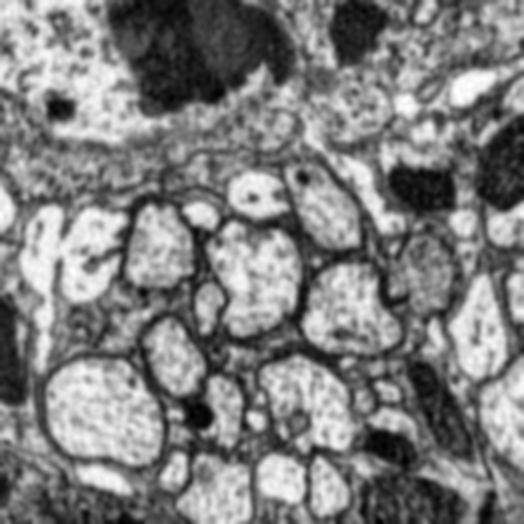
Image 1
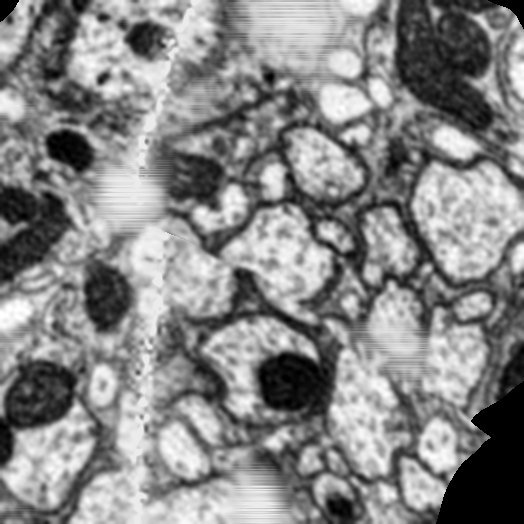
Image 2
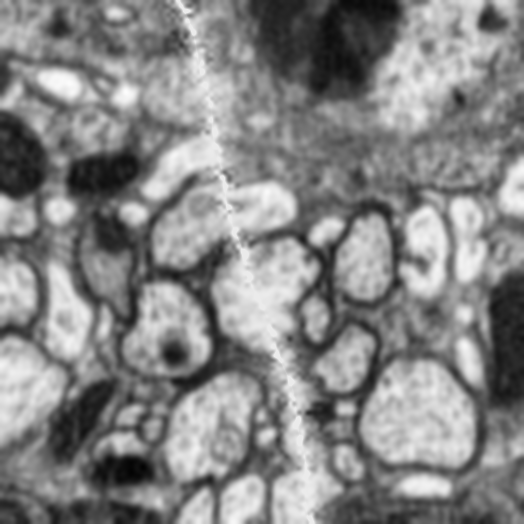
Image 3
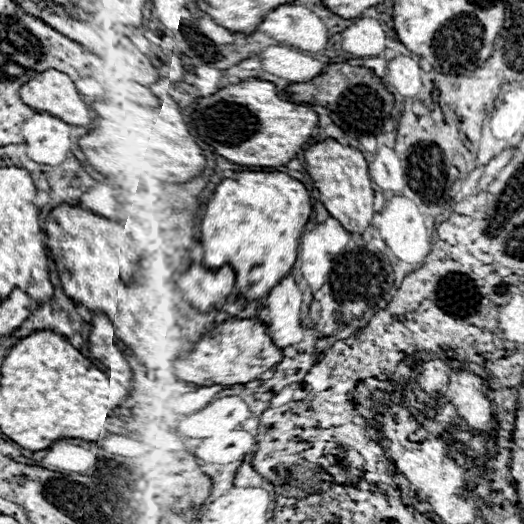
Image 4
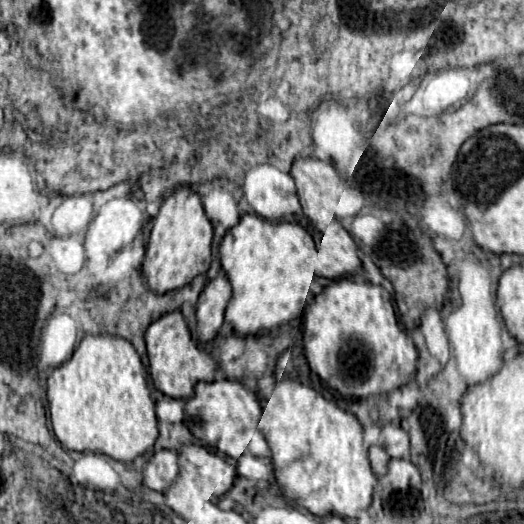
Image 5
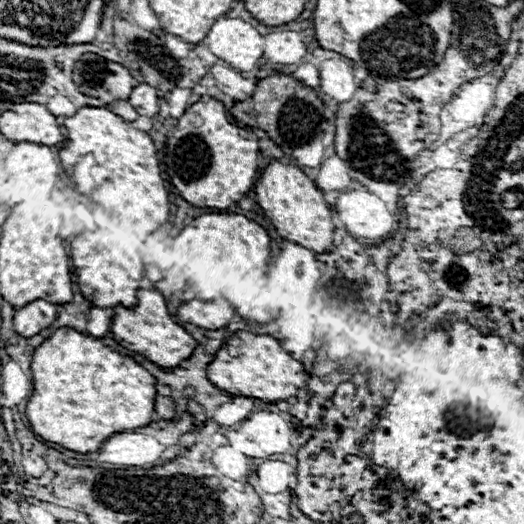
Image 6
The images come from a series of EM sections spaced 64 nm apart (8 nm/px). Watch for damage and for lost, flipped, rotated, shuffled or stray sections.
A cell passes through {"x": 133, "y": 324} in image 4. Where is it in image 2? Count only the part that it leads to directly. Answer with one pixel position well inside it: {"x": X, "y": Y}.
{"x": 390, "y": 248}

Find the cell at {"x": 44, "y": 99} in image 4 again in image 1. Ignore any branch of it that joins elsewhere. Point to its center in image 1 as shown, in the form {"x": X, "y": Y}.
{"x": 327, "y": 493}

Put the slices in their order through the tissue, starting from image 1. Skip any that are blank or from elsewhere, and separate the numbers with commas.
1, 3, 5, 6, 2, 4

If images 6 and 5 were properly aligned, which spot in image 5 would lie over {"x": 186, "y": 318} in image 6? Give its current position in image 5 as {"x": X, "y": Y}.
{"x": 200, "y": 326}

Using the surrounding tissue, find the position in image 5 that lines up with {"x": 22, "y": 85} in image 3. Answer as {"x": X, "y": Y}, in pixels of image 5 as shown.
{"x": 480, "y": 94}

